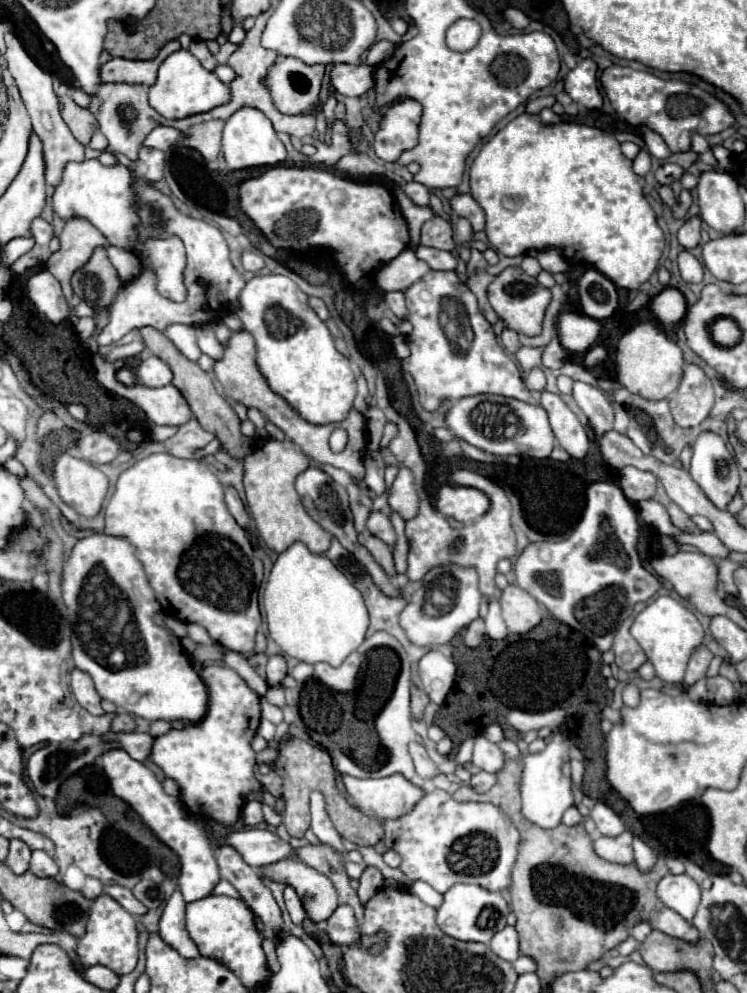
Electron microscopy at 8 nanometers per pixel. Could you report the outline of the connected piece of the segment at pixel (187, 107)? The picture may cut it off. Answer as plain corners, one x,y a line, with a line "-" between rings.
177,50
171,56
167,56
159,68
157,82
149,88
151,106
169,120
179,120
179,118
187,118
193,114
209,112
217,106
227,104
229,100
231,100
229,86
223,84
215,76
215,72
205,70
201,62
189,50

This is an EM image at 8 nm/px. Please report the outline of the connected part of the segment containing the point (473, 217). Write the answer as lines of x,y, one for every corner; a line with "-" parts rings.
459,194
451,200
451,210
457,216
463,216
471,222
475,232
481,232
485,228
485,212
483,208
475,202
475,198
471,194

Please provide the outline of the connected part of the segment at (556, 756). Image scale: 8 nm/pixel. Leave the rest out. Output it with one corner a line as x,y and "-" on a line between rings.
559,730
553,732
547,748
537,754
523,754
523,772
521,772
521,812
527,820
541,828
553,828
561,824
561,816
567,808
573,806
573,796
571,796
571,778
563,776
561,766
567,762
567,748
569,748
569,738
561,734

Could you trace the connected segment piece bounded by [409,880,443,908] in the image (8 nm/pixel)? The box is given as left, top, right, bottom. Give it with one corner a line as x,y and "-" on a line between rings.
421,880
413,882
413,884
409,886
409,890
411,890
413,894
417,894
425,904
429,904
429,906
433,906
433,908
439,908
441,902
443,902
443,896
441,896
437,890
433,890
429,884
421,882

